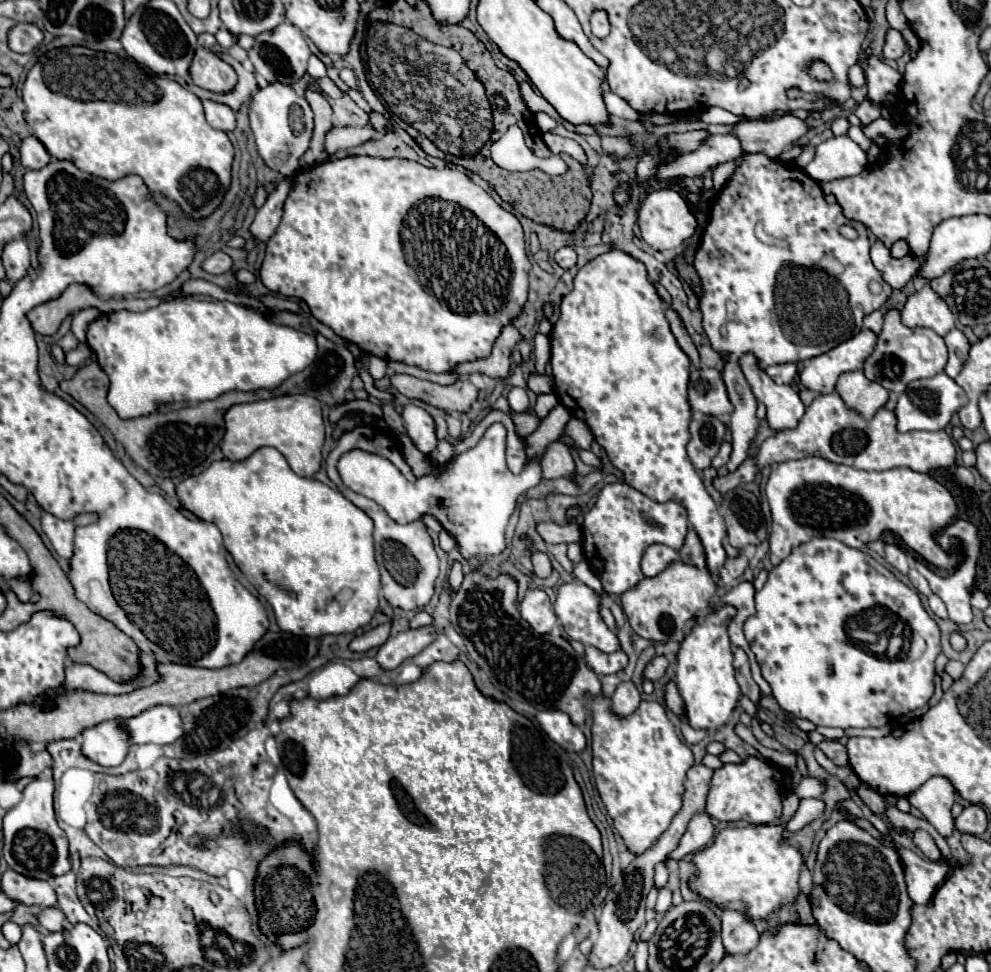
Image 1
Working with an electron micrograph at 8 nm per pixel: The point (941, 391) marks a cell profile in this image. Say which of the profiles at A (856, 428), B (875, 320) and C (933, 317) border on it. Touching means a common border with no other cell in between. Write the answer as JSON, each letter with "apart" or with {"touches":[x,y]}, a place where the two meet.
{"A":{"touches":[911,430]},"B":"apart","C":"apart"}

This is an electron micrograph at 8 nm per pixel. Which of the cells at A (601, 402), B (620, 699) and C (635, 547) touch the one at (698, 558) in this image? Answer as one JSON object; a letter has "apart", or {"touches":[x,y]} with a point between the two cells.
{"A":{"touches":[701,544]},"B":"apart","C":{"touches":[684,539]}}

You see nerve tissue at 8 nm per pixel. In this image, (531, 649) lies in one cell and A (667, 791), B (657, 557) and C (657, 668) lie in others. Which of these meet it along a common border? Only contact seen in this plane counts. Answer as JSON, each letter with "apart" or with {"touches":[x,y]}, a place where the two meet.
{"A":{"touches":[590,701]},"B":"apart","C":"apart"}

